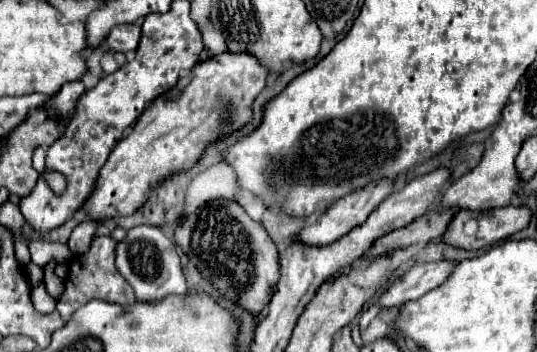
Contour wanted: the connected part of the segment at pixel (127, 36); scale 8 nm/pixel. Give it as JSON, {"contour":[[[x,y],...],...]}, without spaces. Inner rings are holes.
{"contour":[[[126,23],[126,25],[116,25],[112,27],[106,45],[114,51],[122,51],[122,53],[130,53],[138,47],[140,41],[140,27],[136,23]]]}

